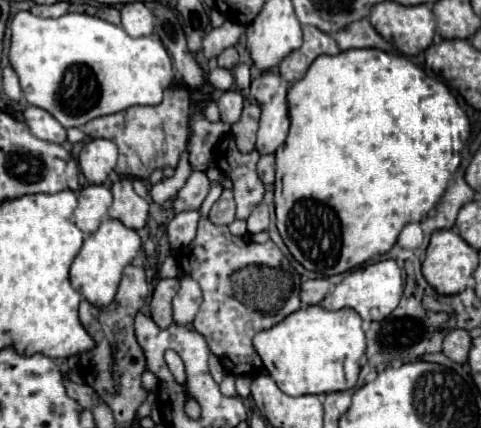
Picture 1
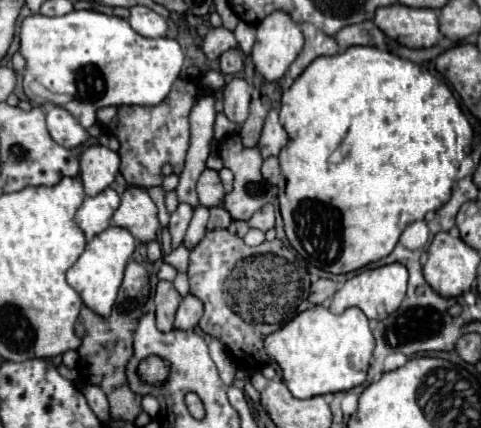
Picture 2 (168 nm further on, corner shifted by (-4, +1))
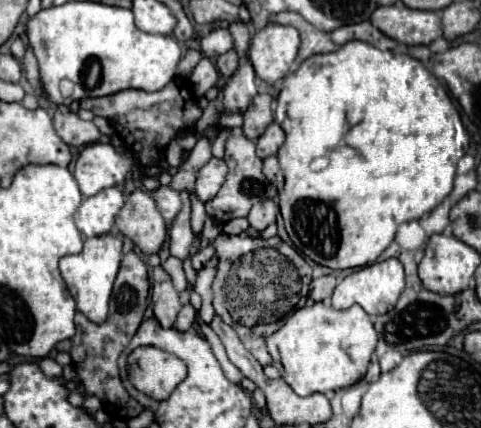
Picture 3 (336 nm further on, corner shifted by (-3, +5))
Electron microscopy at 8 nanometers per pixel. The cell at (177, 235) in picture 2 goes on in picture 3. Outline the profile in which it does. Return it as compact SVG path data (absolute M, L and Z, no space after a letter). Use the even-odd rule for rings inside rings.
M161 186L159 190L153 192L153 198L157 202L157 208L161 210L163 218L167 224L173 222L173 218L179 214L181 210L181 198L179 198L179 192L171 190L169 186Z

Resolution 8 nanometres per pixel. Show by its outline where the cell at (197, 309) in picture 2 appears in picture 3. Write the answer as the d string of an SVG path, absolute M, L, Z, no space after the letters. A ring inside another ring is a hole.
M185 304L175 320L175 328L177 330L189 330L193 324L195 324L195 318L197 318L197 310L193 308L193 304Z

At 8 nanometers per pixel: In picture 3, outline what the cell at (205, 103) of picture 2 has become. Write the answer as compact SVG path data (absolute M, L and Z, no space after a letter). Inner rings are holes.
M181 190L179 196L181 196L181 202L183 202L183 208L177 214L175 222L171 224L171 230L169 230L169 250L171 250L171 256L175 256L179 260L185 260L187 254L189 254L189 246L193 242L191 196L189 196L189 190Z

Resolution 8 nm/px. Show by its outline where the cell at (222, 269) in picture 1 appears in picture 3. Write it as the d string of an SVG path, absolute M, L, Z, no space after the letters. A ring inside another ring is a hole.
M219 234L213 242L215 256L219 258L217 274L213 280L213 306L215 314L233 326L233 330L239 334L241 342L245 342L245 348L265 366L271 364L271 356L265 348L265 338L275 332L273 324L259 324L259 322L277 322L285 316L289 316L299 298L301 298L301 280L295 264L287 260L283 254L279 254L275 248L257 248L255 238L241 238L241 236L229 236Z

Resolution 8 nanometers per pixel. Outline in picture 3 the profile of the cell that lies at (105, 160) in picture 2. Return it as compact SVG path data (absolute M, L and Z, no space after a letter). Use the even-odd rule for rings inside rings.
M95 142L85 146L75 164L75 178L83 196L95 196L103 188L123 182L131 170L131 160L119 156L111 144Z

